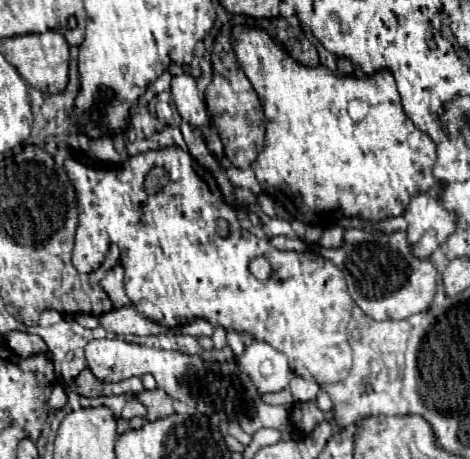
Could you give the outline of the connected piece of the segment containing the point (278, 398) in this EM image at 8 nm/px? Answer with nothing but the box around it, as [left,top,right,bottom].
[264,388,294,404]

